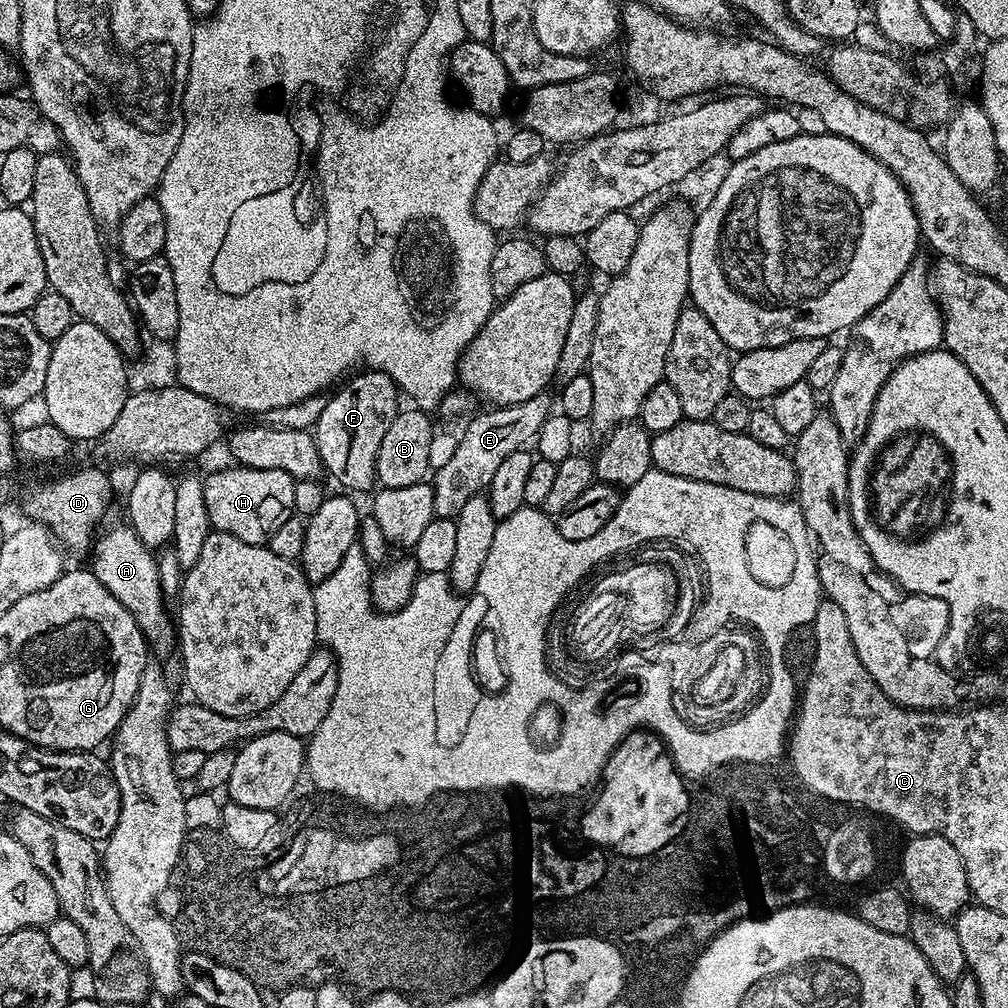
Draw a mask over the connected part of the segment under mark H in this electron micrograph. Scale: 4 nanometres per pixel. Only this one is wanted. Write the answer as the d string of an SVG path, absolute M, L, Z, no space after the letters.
M231 467L203 477L206 514L210 514L215 531L242 538L242 542L267 545L275 531L294 514L296 480L282 470Z

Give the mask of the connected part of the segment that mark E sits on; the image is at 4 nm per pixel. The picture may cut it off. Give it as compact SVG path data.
M547 391L539 392L526 402L496 406L488 410L492 412L484 412L481 416L473 415L467 421L469 424L465 426L456 449L449 454L448 461L436 474L433 473L435 517L454 518L458 510L462 510L462 506L470 502L470 498L481 495L487 489L490 478L494 478L499 464L506 457L535 441L536 435L542 430L542 422L546 422L546 418L554 412L553 397L551 400L548 395Z

